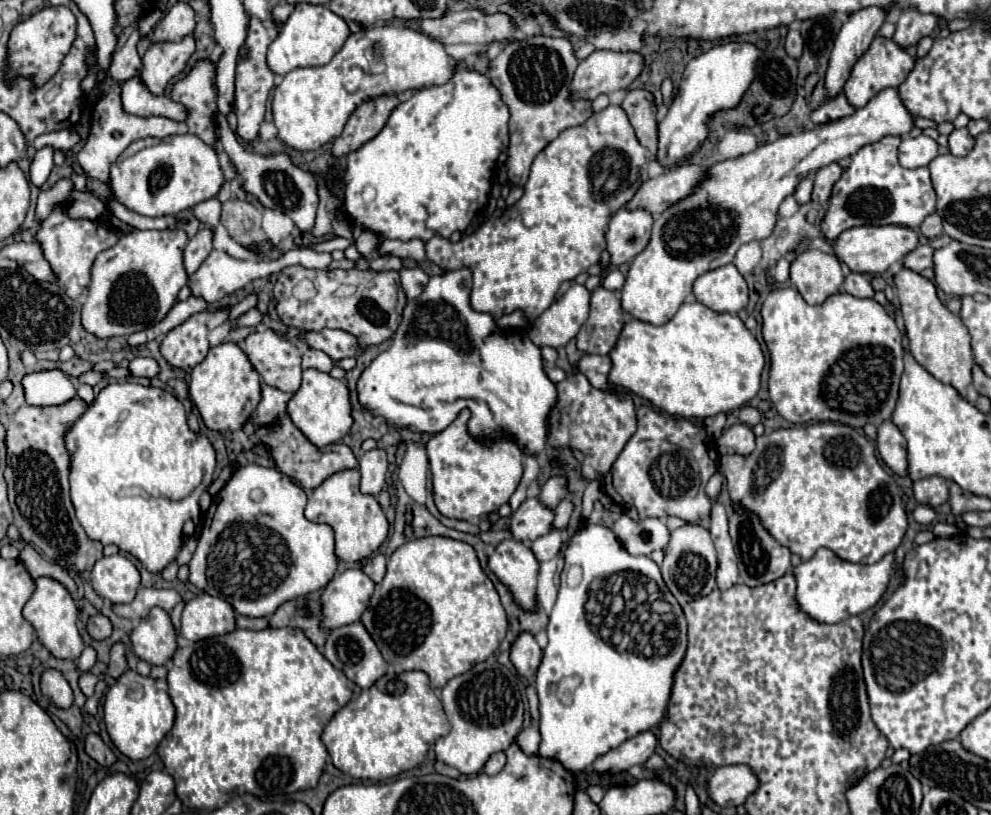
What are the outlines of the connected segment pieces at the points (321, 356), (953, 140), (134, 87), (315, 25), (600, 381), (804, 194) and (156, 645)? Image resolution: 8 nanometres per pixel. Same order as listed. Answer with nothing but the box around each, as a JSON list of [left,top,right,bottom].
[[302,349,334,373],[948,129,974,157],[122,77,188,121],[268,3,350,75],[578,355,612,389],[796,177,812,203],[130,607,178,665]]

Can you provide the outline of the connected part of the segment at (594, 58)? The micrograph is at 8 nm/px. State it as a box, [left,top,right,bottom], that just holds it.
[572,51,642,101]

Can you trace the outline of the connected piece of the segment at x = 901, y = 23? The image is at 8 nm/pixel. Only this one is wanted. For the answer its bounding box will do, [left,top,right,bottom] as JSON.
[892,9,938,49]

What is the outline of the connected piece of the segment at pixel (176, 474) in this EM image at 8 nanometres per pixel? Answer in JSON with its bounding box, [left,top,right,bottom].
[66,382,216,573]

